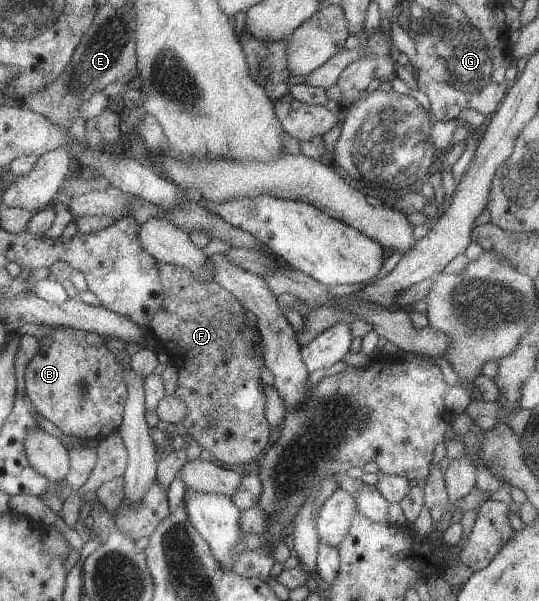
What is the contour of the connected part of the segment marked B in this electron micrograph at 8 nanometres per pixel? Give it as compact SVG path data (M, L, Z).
M57 325L49 326L53 328L53 331L50 335L41 338L39 341L39 351L37 351L37 355L33 357L33 359L25 368L24 374L27 399L33 403L33 407L35 407L40 415L53 423L55 427L58 427L65 436L75 437L78 439L95 439L97 441L101 441L103 438L111 435L111 433L118 432L118 429L121 426L121 421L124 418L125 403L128 401L128 387L125 385L125 379L123 379L123 375L121 375L121 369L117 369L119 365L117 365L117 361L115 361L115 355L113 355L113 353L109 353L109 351L105 349L105 343L103 343L103 339L101 339L99 335L95 335L95 333L88 333L69 327L57 327Z

